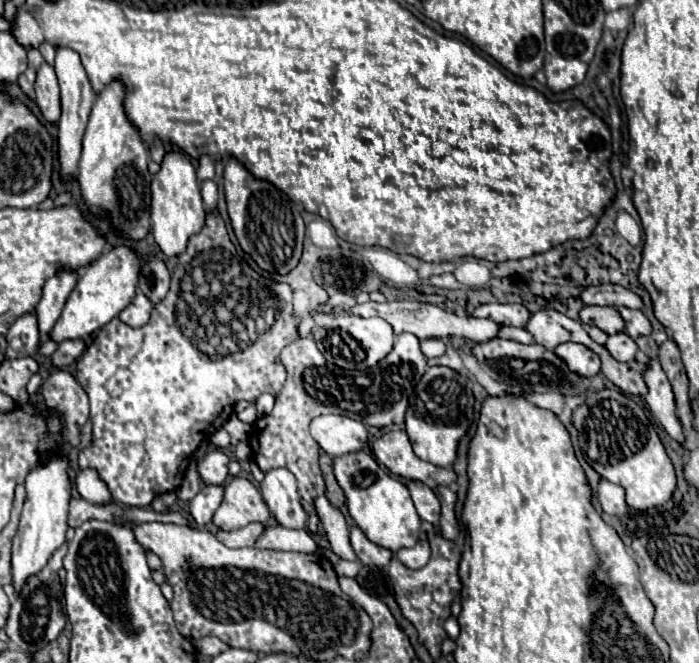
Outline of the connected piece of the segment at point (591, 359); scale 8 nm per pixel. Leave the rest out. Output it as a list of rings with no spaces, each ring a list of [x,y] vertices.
[[[575,342],[559,344],[555,348],[555,354],[561,356],[567,362],[567,366],[573,372],[581,374],[581,376],[595,376],[601,370],[599,356],[591,348],[587,348],[583,344],[575,344]]]

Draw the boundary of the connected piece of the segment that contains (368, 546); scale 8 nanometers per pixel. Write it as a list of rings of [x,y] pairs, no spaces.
[[[357,526],[351,528],[351,546],[353,546],[357,558],[359,558],[365,566],[383,568],[383,566],[387,566],[387,564],[391,562],[391,558],[393,558],[393,552],[391,552],[391,550],[373,544]]]

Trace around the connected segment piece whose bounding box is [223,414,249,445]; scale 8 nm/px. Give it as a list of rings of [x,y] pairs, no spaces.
[[[235,414],[227,420],[227,424],[223,424],[223,428],[229,432],[232,445],[236,445],[239,440],[245,440],[249,434],[249,424],[241,422]]]

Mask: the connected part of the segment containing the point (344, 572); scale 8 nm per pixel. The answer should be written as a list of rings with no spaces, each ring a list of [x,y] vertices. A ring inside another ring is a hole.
[[[341,560],[337,566],[335,566],[335,570],[337,570],[337,574],[339,576],[357,576],[357,572],[359,572],[359,562],[351,562],[351,560]]]

